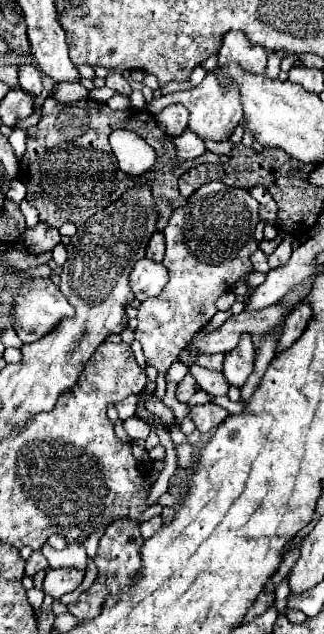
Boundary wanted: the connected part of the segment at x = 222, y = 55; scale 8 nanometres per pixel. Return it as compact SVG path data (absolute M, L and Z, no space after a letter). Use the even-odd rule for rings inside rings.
M229 31L223 37L223 43L217 51L219 67L225 67L229 63L241 65L241 69L249 73L263 73L267 51L261 45L251 45L251 41L241 31Z

